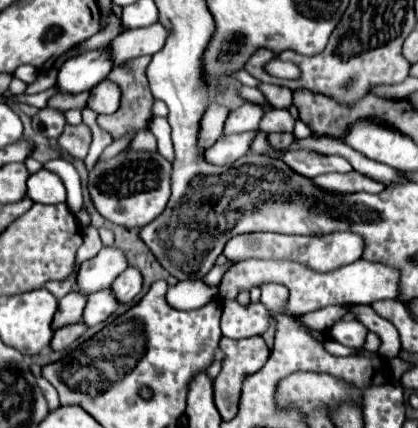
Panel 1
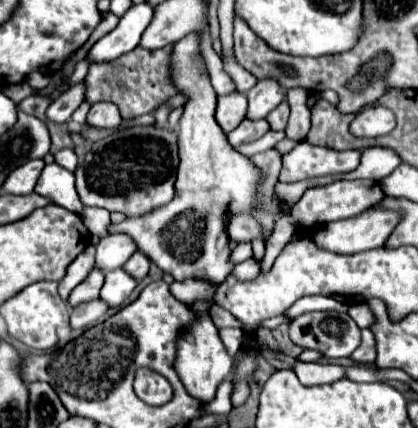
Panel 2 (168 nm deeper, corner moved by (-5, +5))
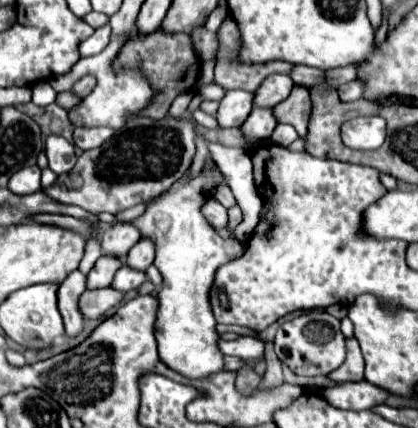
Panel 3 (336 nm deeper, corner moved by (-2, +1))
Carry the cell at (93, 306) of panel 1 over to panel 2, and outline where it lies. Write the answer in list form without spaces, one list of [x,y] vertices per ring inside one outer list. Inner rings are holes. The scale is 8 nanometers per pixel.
[[[115,269],[115,271],[105,275],[105,283],[103,283],[103,289],[101,289],[101,299],[109,307],[121,307],[129,299],[135,285],[137,285],[137,281],[131,279],[123,269]]]

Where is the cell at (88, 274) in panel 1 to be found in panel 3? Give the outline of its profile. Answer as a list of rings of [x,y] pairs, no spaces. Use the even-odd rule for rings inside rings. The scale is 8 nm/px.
[[[116,221],[102,235],[102,251],[106,255],[118,255],[118,259],[126,259],[128,249],[132,249],[140,241],[140,231],[132,223]]]

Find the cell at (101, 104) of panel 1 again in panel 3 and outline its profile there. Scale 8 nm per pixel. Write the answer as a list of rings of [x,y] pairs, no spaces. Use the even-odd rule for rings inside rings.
[[[76,127],[74,131],[74,143],[82,149],[82,151],[88,151],[92,147],[100,147],[104,141],[108,141],[110,137],[114,135],[114,129],[110,127],[94,127],[94,129],[88,129],[88,127]]]

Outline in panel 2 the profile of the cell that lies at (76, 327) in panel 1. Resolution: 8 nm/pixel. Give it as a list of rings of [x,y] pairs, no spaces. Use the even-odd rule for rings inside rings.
[[[95,299],[91,303],[81,303],[81,305],[73,307],[71,309],[71,329],[93,327],[107,309],[109,307],[101,299]]]

